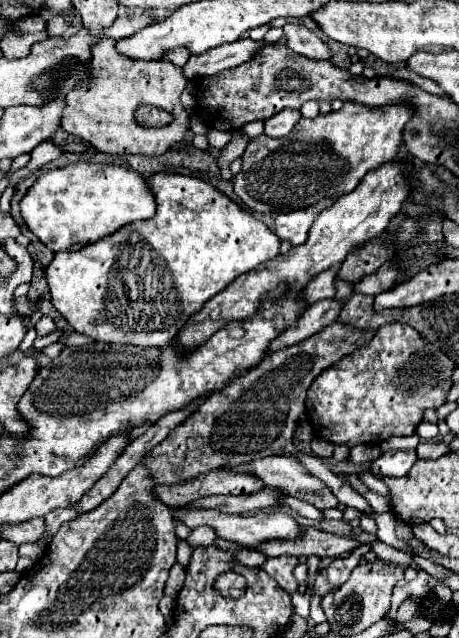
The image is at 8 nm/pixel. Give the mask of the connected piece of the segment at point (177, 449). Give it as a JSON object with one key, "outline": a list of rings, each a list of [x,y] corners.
{"outline":[[[336,321],[302,343],[268,353],[256,369],[248,371],[244,377],[238,377],[222,391],[210,395],[182,425],[170,431],[166,441],[158,443],[154,449],[150,449],[150,453],[146,453],[142,463],[146,465],[150,479],[164,485],[182,483],[194,479],[200,473],[222,469],[226,465],[248,463],[268,455],[288,453],[296,455],[314,477],[328,485],[328,489],[338,497],[340,503],[372,517],[374,509],[370,507],[370,503],[348,483],[338,479],[324,465],[322,459],[300,453],[294,447],[292,433],[298,425],[300,415],[304,415],[306,411],[304,399],[312,381],[324,369],[338,363],[344,355],[366,345],[374,337],[374,333],[376,331],[370,329],[350,329],[348,325],[340,325],[340,321]]]}

